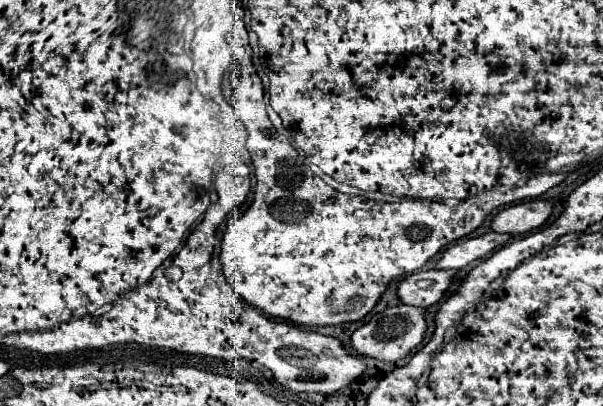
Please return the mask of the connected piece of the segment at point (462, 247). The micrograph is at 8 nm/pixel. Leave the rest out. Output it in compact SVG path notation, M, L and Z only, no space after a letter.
M490 231L486 235L478 235L468 241L460 241L444 251L444 255L440 257L436 267L438 269L464 269L472 261L482 259L482 257L490 255L492 251L504 247L510 239L512 239L512 235L508 235L508 233Z

